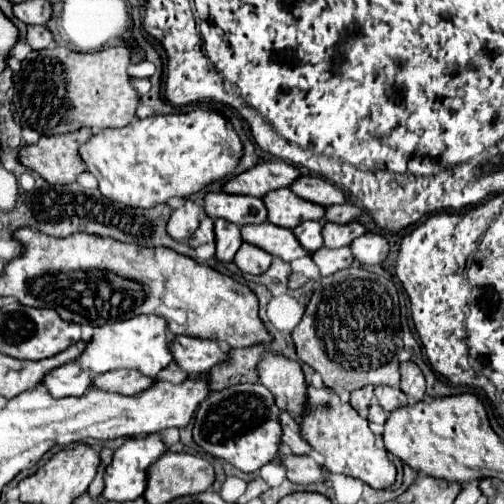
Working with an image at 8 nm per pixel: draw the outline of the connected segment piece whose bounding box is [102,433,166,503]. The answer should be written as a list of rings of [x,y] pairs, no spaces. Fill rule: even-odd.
[[[148,435],[144,439],[128,439],[120,449],[116,449],[112,463],[104,471],[104,489],[102,495],[108,501],[130,501],[138,499],[144,493],[146,487],[146,469],[166,451],[164,443],[160,441],[160,435]]]

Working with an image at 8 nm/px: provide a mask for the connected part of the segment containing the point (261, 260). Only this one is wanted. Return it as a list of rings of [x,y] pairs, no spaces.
[[[242,243],[242,247],[238,249],[238,253],[234,257],[234,263],[238,265],[238,269],[242,273],[260,275],[260,273],[264,273],[270,267],[272,257],[268,253],[262,253],[262,249],[258,249],[256,245]]]

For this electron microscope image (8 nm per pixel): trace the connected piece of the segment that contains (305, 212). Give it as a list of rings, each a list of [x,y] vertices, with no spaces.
[[[290,189],[270,191],[266,197],[262,197],[262,201],[268,209],[268,221],[278,227],[294,229],[296,225],[300,225],[300,221],[308,219],[320,221],[322,217],[326,217],[326,207],[304,201],[302,197],[294,195]]]

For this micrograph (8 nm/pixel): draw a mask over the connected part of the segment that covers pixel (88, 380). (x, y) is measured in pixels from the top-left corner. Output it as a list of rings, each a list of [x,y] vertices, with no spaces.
[[[66,363],[54,373],[46,373],[40,381],[52,397],[68,397],[68,395],[84,395],[88,387],[92,387],[92,373],[82,371],[76,363]]]

